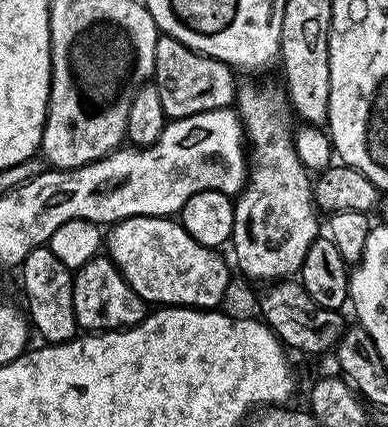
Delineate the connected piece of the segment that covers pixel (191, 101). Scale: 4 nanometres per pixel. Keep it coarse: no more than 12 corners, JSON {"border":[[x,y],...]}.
{"border":[[160,34],[153,85],[168,120],[230,108],[236,72]]}

